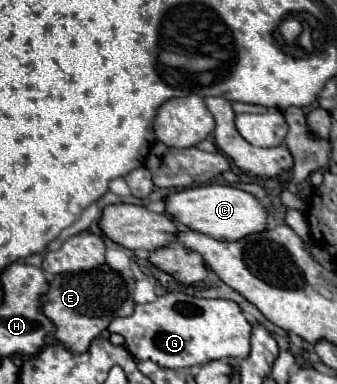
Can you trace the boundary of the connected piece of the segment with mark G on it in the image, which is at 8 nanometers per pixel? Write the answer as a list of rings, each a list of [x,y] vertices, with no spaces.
[[[169,292],[155,302],[137,304],[131,316],[109,324],[109,332],[125,338],[125,348],[137,360],[151,360],[163,368],[191,368],[209,360],[247,358],[251,342],[251,322],[233,300],[205,300],[185,292]]]

